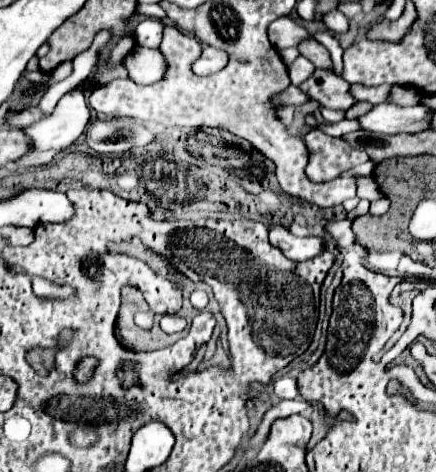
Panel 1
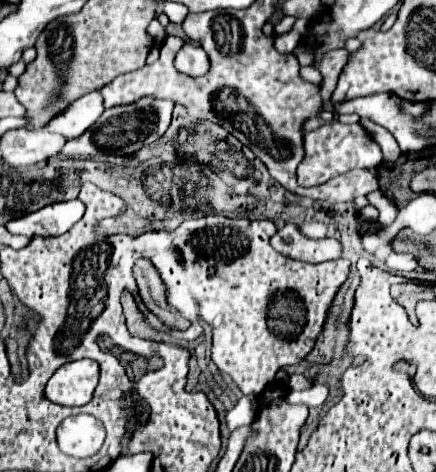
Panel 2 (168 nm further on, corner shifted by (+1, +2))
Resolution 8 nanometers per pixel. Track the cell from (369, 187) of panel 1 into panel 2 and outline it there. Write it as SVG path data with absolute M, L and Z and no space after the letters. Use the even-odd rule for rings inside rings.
M381 190L370 192L370 194L368 194L368 200L370 200L371 205L378 209L378 221L381 226L388 226L395 220L396 207L386 196L384 196Z

